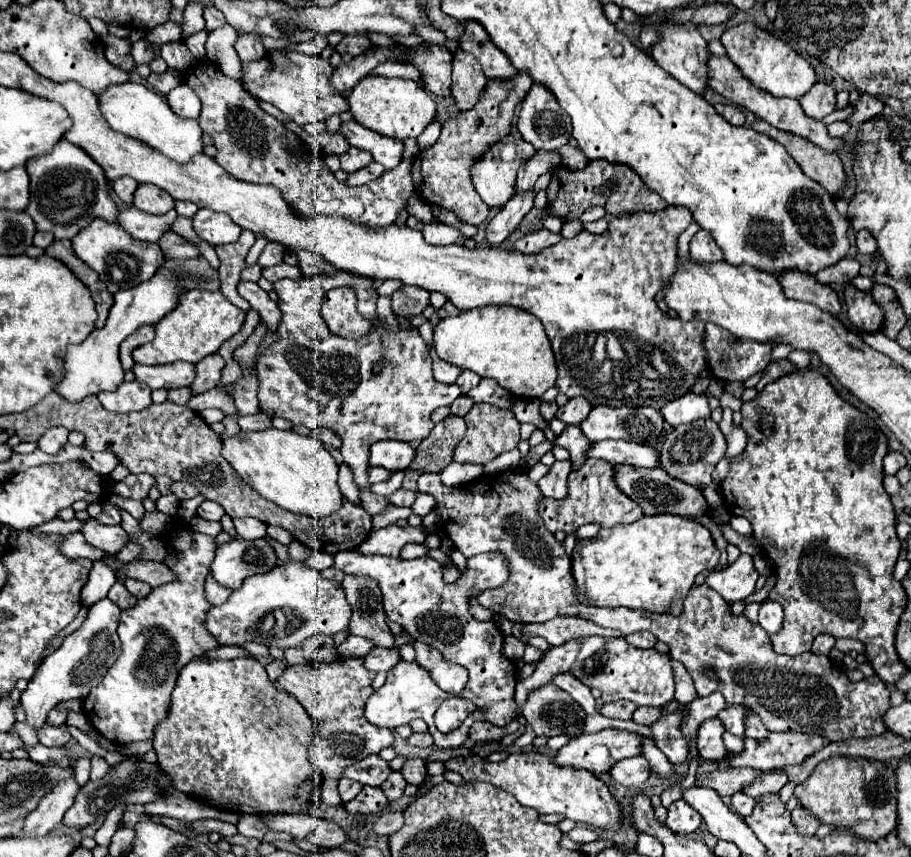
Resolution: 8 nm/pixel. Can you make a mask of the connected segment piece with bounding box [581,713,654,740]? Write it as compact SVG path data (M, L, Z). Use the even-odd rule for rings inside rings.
M600 713L587 715L582 733L599 732L606 728L616 728L635 732L641 736L647 736L654 740L653 734L648 726L636 724L633 720L619 720L603 717Z

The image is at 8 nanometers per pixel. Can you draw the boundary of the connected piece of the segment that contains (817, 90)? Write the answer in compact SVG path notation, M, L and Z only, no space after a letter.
M817 83L805 93L805 97L799 97L799 103L807 117L821 121L835 111L835 89L829 83Z

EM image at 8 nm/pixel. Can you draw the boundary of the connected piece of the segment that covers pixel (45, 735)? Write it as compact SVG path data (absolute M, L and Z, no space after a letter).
M45 723L43 729L39 729L39 741L45 747L61 747L69 739L71 739L71 733L69 733L69 727L65 723L59 725L59 727L53 727L53 725Z

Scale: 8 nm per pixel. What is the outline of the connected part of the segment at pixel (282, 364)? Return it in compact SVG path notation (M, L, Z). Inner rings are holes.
M335 271L333 275L321 275L321 277L297 277L297 279L283 279L283 281L277 281L275 283L275 291L277 291L277 295L279 295L279 301L277 301L277 305L281 307L281 323L279 323L279 327L277 327L277 337L279 337L279 341L275 341L261 357L259 357L259 361L257 361L257 367L255 367L255 371L257 371L257 377L259 377L259 393L257 393L257 397L259 397L259 407L261 407L261 411L267 415L267 417L283 417L283 419L287 419L287 421L291 421L293 425L305 425L305 427L309 427L309 429L319 429L319 427L327 427L327 429L333 429L339 437L341 437L341 441L343 441L343 447L341 447L341 453L343 453L343 461L351 467L351 471L353 471L353 475L355 475L355 483L357 483L357 487L371 487L369 485L369 481L367 481L367 469L369 469L369 465L367 465L367 457L369 457L369 447L373 445L373 443L377 443L377 441L383 441L383 439L389 439L389 437L401 437L403 441L413 441L413 439L425 439L429 433L431 433L431 429L435 427L435 423L431 421L431 413L435 411L435 409L439 409L439 407L445 407L445 405L451 405L459 395L461 395L461 389L453 383L453 385L443 385L443 383L439 383L439 381L435 381L433 379L433 375L431 375L431 357L429 357L429 347L427 347L427 343L423 341L423 337L419 335L419 329L415 329L415 327L409 327L409 329L405 329L405 327L397 327L397 329L393 329L393 331L389 331L389 329L385 329L385 325L381 325L379 323L379 315L377 315L377 307L375 307L375 303L377 303L377 291L375 291L375 281L373 279L365 279L365 277L355 277L355 275L351 275L349 271ZM345 285L351 285L353 289L355 289L355 293L357 293L357 297L359 297L359 313L365 317L365 319L369 319L371 321L371 329L367 331L367 335L363 335L361 339L345 339L345 337L339 337L339 335L333 335L331 331L329 331L329 327L325 325L325 319L321 317L321 303L323 303L323 297L325 297L325 293L329 291L329 289L333 289L333 287L345 287ZM379 363L383 363L383 367L381 367L381 371L379 373L375 373L373 369L379 365Z

